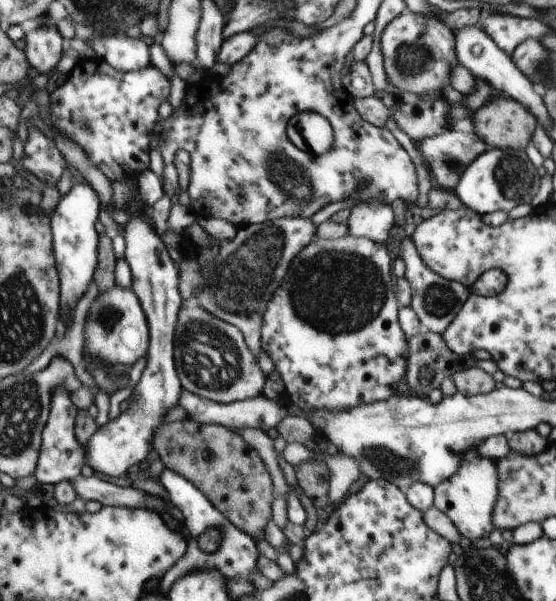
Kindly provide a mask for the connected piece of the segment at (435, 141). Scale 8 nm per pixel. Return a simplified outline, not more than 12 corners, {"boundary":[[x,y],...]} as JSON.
{"boundary":[[447,128],[418,152],[433,186],[452,192],[488,149],[476,133]]}

